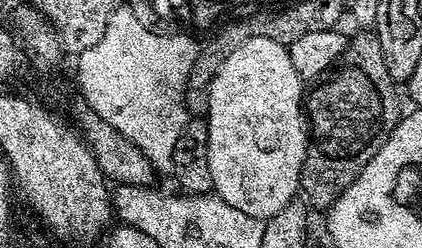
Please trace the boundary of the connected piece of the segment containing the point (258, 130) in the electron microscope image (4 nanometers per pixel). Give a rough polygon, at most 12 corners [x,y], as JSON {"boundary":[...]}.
{"boundary":[[253,37],[210,84],[213,192],[244,215],[295,200],[304,83]]}

